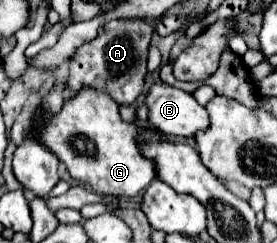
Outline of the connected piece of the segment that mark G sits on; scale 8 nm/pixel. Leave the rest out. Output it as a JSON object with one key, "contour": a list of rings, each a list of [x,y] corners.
{"contour":[[[83,88],[83,92],[77,92],[77,96],[71,96],[69,90],[65,90],[63,108],[55,116],[47,116],[47,112],[39,112],[39,106],[31,112],[27,132],[35,136],[43,146],[47,146],[55,156],[59,156],[59,162],[65,164],[69,176],[77,180],[79,184],[89,186],[97,194],[109,194],[109,196],[137,196],[143,188],[149,186],[149,182],[155,178],[155,166],[151,160],[143,158],[135,144],[135,126],[123,122],[117,112],[117,104],[109,98],[107,92],[91,92],[91,88]]]}

